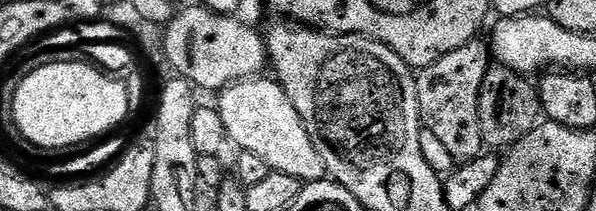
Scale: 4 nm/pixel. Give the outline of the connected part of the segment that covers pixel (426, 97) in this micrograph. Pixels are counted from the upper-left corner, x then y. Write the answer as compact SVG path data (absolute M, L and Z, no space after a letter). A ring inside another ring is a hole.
M483 38L470 40L462 49L446 53L416 75L418 109L423 130L435 133L450 152L453 164L469 163L485 150L482 121L478 117L480 94L490 66L490 47Z

